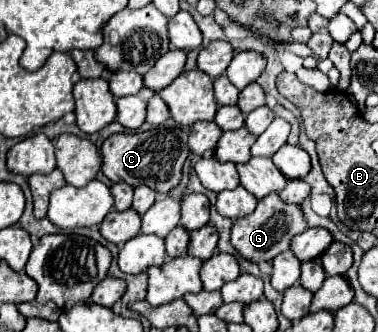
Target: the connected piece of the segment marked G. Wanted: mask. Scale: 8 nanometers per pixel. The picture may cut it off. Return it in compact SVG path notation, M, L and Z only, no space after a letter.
M271 193L257 201L257 209L241 219L233 221L231 229L231 245L249 261L271 261L279 253L289 249L289 243L295 235L303 233L307 229L307 223L303 219L303 211L299 205L289 205L279 199L277 193Z

